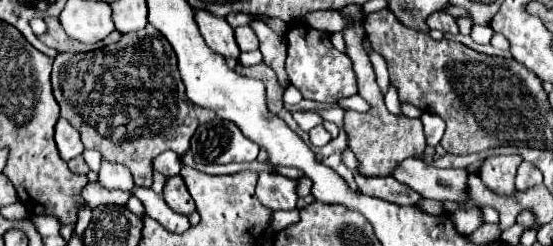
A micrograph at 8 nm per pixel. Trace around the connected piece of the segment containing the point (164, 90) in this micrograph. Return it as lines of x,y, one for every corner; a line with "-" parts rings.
147,24
143,30
123,34
117,44
103,46
93,52
57,54
51,72
51,84
53,96
61,106
61,116
79,130
85,148
99,150
105,160
127,166
133,174
135,184
139,186
151,186
153,156
165,150
173,150
179,156
185,156
189,152
189,140
197,126
213,118
211,110
199,108
187,100
173,48
151,24

